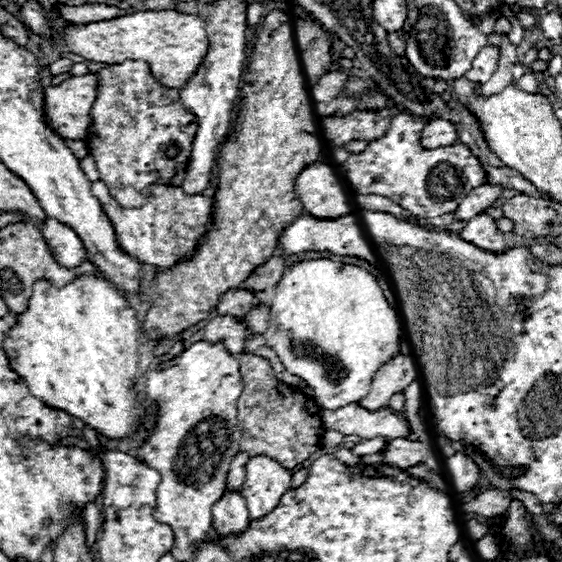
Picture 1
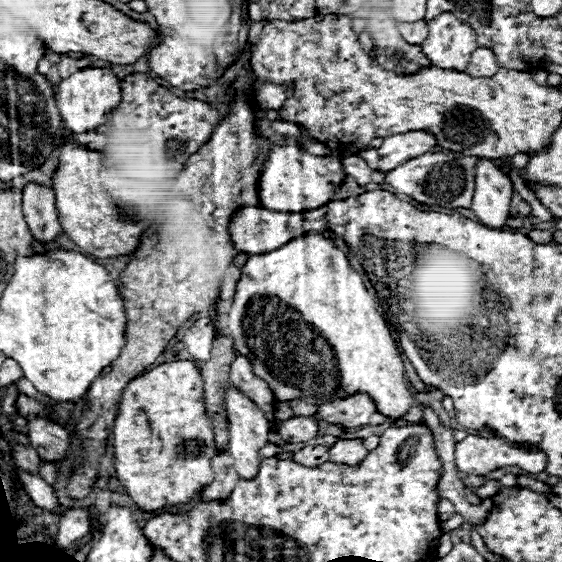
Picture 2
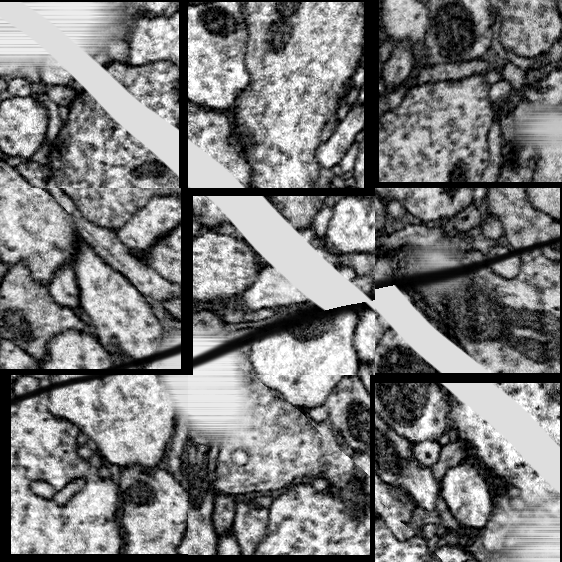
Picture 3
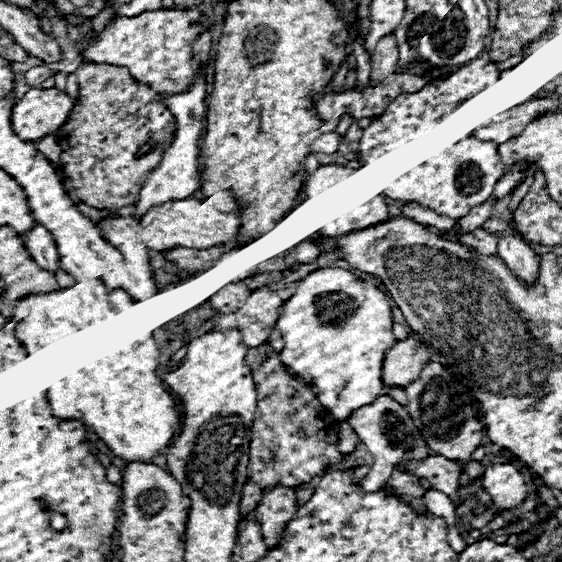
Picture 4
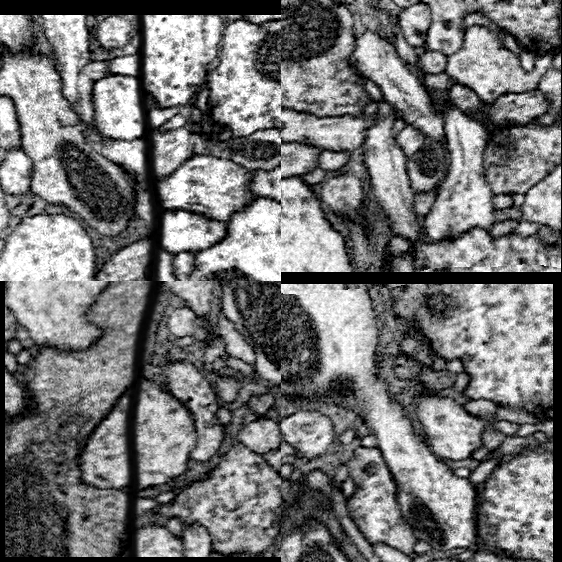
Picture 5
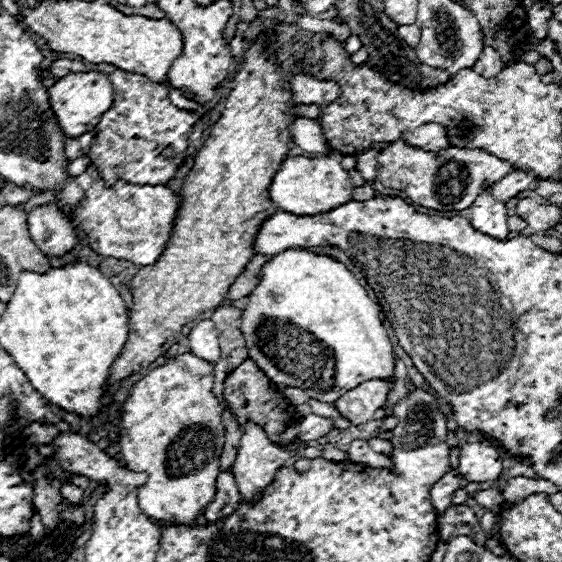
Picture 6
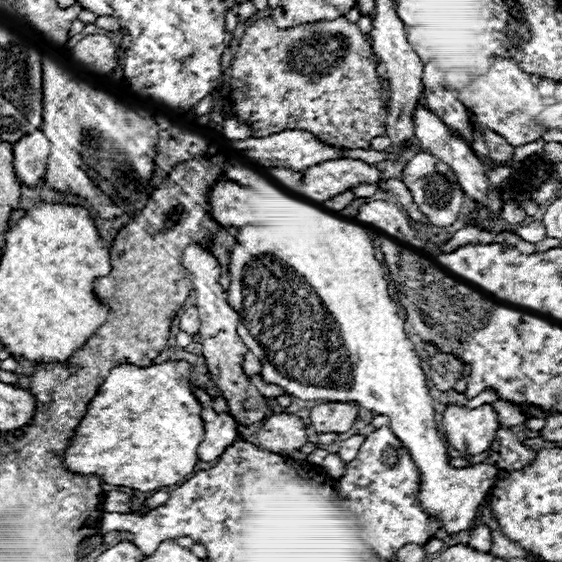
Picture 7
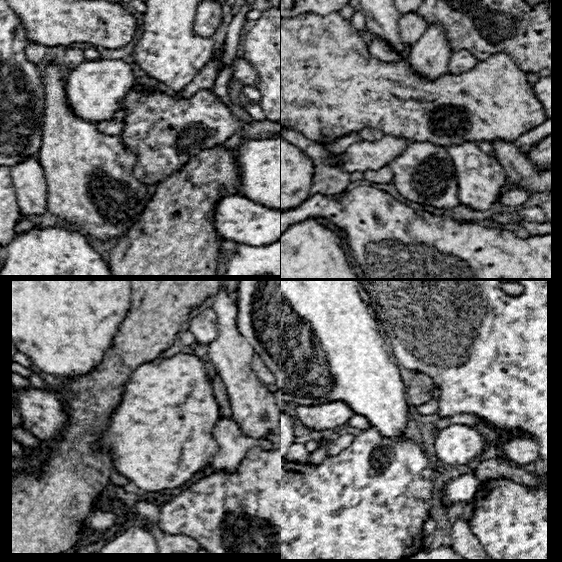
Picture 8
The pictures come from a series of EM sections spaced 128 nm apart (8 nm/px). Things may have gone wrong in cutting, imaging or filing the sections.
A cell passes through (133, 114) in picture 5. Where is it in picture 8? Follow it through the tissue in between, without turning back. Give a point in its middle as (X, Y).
(95, 91)

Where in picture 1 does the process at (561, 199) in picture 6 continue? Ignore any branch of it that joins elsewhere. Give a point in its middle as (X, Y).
(345, 9)

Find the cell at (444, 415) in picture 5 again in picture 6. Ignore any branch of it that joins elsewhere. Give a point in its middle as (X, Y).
(478, 462)

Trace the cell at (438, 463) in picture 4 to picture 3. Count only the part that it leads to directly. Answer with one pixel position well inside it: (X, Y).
(427, 452)

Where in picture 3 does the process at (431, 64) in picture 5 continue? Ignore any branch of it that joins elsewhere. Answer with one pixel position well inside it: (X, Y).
(530, 23)

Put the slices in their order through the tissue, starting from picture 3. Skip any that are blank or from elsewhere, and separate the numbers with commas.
3, 4, 1, 6, 2, 8, 7, 5

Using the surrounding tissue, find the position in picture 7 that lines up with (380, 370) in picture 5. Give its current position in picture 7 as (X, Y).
(395, 354)

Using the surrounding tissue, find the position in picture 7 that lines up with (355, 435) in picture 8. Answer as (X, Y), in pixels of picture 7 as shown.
(374, 429)

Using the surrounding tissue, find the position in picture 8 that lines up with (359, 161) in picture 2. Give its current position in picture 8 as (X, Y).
(347, 157)

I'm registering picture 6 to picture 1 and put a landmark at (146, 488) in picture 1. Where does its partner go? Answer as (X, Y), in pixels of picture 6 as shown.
(140, 490)

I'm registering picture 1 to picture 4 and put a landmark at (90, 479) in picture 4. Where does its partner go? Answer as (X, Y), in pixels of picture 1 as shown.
(80, 474)

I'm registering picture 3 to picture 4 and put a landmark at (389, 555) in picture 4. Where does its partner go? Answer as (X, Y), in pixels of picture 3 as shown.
(365, 548)

